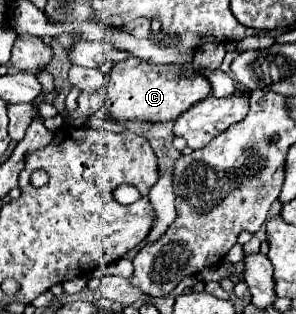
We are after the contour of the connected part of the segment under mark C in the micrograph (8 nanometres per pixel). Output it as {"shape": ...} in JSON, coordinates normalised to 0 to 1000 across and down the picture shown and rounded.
{"shape":[[[439,178],[385,204],[358,261],[358,338],[392,389],[561,389],[595,382],[649,331],[709,306],[709,261],[628,217],[595,204],[507,204],[493,191]]]}

